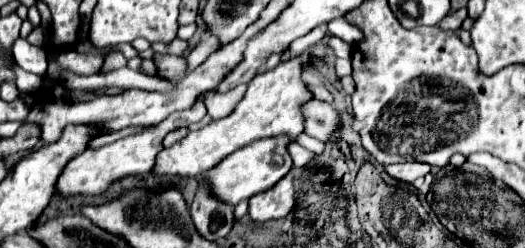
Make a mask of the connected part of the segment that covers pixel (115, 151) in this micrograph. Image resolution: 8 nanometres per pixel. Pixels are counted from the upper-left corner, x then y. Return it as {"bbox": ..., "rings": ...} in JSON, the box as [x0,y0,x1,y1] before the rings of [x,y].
{"bbox":[56,98,204,196],"rings":[[[198,98],[196,104],[186,110],[186,112],[176,112],[172,116],[168,116],[164,122],[160,122],[158,126],[150,126],[148,130],[144,130],[142,134],[134,134],[134,136],[126,136],[122,140],[116,140],[112,144],[106,144],[102,148],[88,148],[82,154],[78,154],[76,158],[72,158],[64,172],[60,174],[58,182],[56,182],[56,192],[60,196],[96,196],[100,192],[106,192],[116,180],[122,180],[126,176],[136,176],[136,174],[148,174],[154,166],[156,154],[162,150],[162,140],[170,130],[176,128],[186,128],[192,122],[198,122],[204,116],[204,104]]]}

